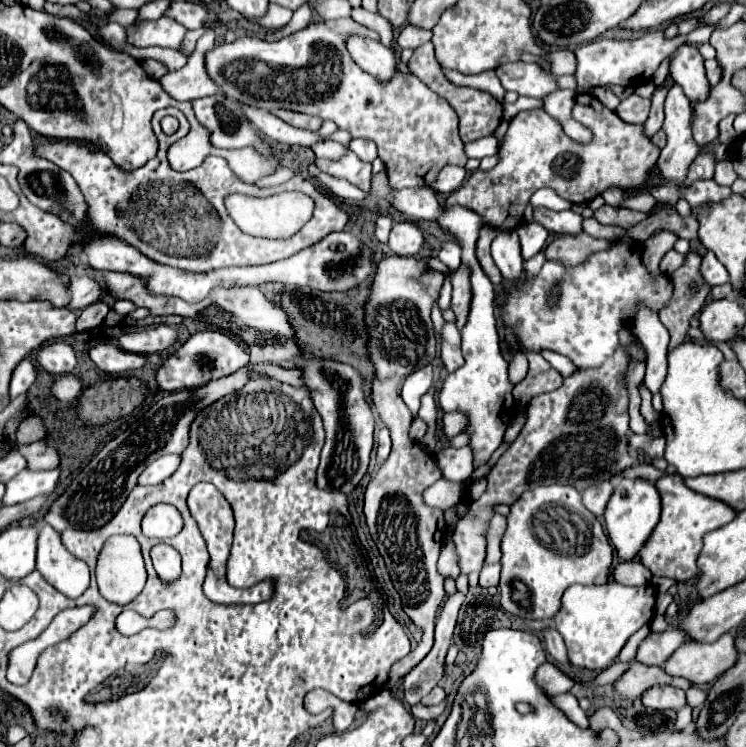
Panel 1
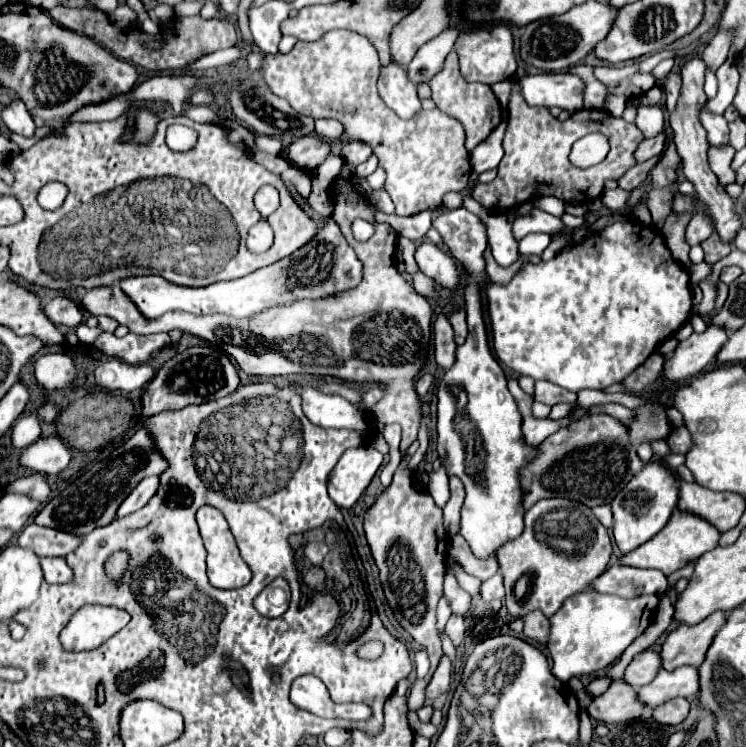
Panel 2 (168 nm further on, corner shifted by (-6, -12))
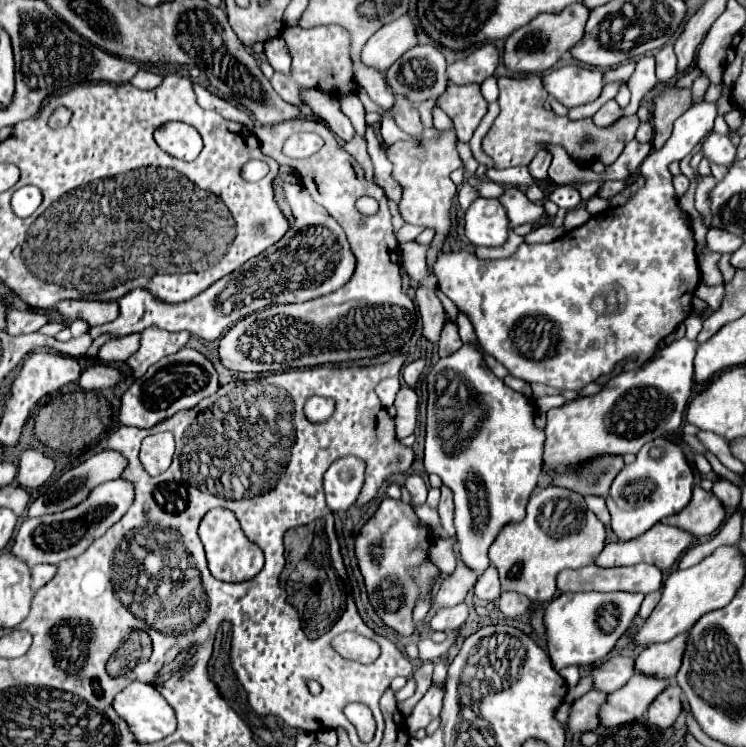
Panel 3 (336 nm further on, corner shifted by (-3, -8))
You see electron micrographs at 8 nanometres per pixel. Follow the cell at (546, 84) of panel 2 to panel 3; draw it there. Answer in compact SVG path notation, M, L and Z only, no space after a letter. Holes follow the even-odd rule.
M562 66L554 72L550 72L548 76L544 76L542 80L544 80L546 92L556 96L566 108L574 108L574 106L588 104L588 102L596 100L602 94L602 88L604 88L604 74L598 68L586 70L586 68L580 68L580 66Z

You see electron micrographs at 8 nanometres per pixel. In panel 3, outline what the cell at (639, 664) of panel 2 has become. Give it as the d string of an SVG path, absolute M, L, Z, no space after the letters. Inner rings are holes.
M610 656L598 668L590 672L592 688L604 694L612 694L622 688L634 676L634 660L626 656Z

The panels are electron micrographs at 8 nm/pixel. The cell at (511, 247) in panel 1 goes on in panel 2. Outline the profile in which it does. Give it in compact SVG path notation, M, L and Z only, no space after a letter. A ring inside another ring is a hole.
M469 192L463 198L463 206L469 212L475 212L477 216L481 216L481 220L487 224L489 228L489 246L493 252L493 258L499 266L509 268L513 262L519 260L519 250L517 250L517 240L511 234L511 224L507 224L505 214L497 216L495 212L487 212L485 208L479 206L477 200L473 200L473 196L469 196Z

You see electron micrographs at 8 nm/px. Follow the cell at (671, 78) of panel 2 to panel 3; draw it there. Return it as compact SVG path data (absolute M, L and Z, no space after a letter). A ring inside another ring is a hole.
M666 44L660 48L656 54L656 76L660 82L668 82L676 76L676 54L674 54L674 44Z

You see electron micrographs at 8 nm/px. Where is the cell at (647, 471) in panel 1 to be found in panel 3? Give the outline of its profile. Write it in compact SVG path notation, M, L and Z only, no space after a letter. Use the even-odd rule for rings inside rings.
M696 486L688 506L676 516L668 516L660 522L682 528L690 532L694 538L702 538L702 536L712 536L720 528L724 518L726 510L718 502L718 498L712 492L706 492L700 486Z

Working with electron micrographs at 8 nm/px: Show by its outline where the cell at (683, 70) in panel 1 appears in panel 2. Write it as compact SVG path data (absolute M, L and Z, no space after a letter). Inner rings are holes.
M703 106L703 112L699 112L699 120L703 124L703 128L707 130L707 142L711 146L721 146L729 142L729 128L727 128L727 120L723 116L715 116L711 112L707 112L707 106Z

